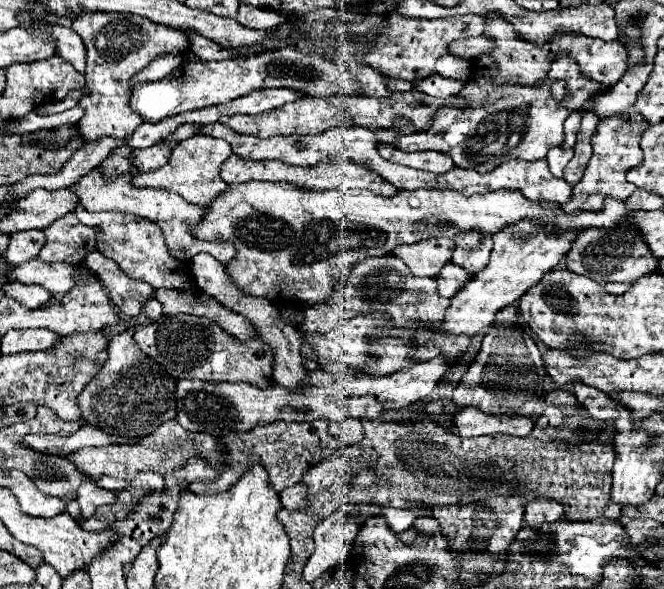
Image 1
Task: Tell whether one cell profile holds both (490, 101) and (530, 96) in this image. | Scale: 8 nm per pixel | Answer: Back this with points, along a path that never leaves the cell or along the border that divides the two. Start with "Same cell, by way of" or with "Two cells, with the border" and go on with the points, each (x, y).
Same cell, by way of (493, 96), (517, 91)

